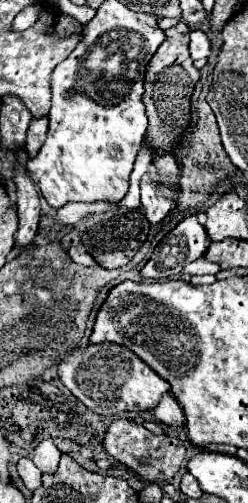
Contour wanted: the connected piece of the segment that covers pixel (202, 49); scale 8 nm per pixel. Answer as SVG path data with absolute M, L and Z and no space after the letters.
M194 29L190 33L190 55L194 59L202 59L202 57L210 57L212 53L212 43L206 37L206 33L202 29Z

